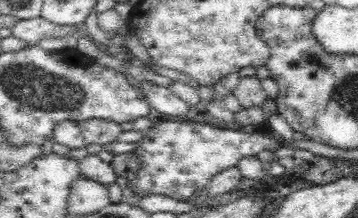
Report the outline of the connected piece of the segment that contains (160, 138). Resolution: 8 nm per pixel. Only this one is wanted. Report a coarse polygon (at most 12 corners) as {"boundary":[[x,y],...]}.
{"boundary":[[165,118],[132,151],[139,197],[189,199],[281,138]]}

